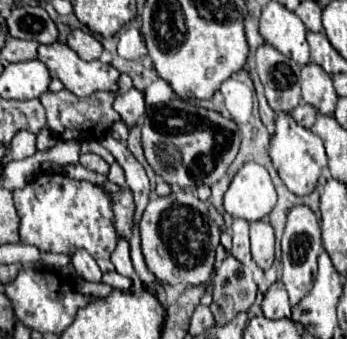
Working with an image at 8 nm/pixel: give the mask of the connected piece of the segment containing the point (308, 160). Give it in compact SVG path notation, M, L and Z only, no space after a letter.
M276 112L276 124L274 124L274 134L270 138L270 158L272 164L276 166L282 182L296 194L296 196L306 196L314 190L314 186L320 180L320 170L326 166L326 152L320 136L316 136L312 130L300 126L290 112Z

